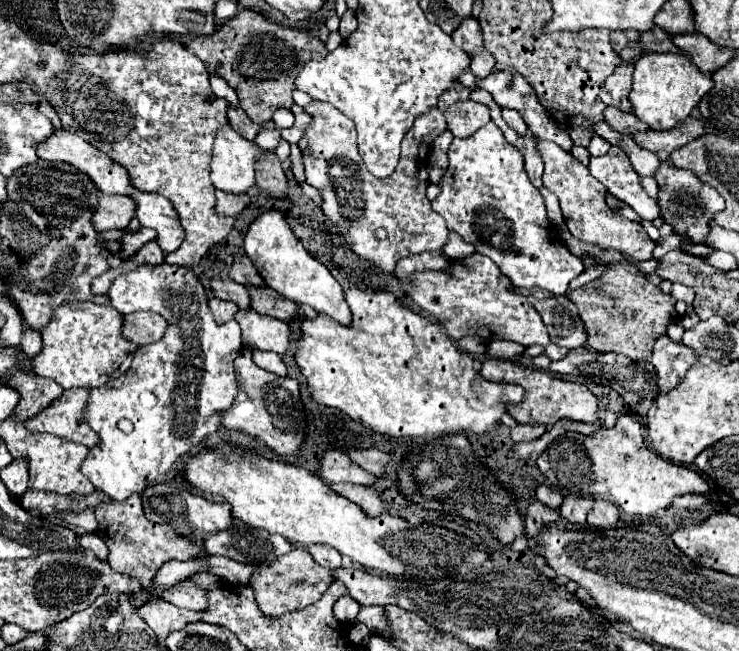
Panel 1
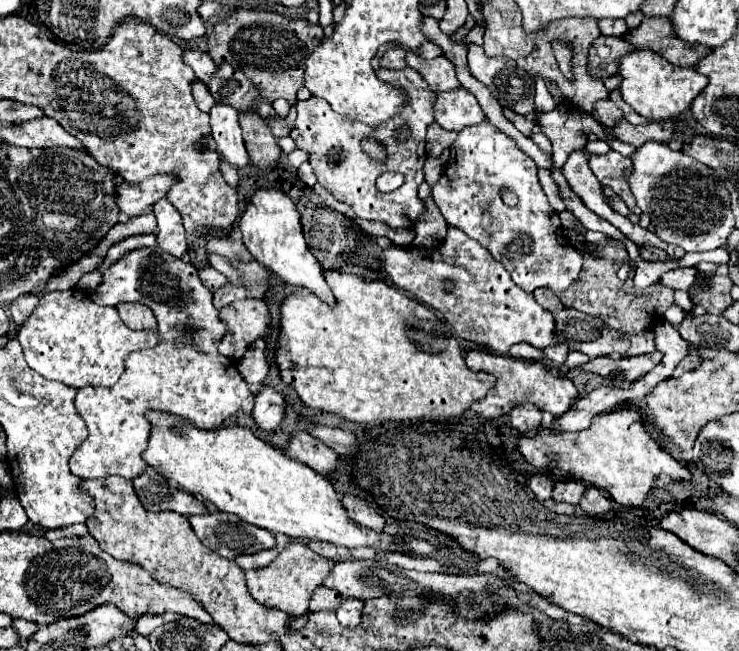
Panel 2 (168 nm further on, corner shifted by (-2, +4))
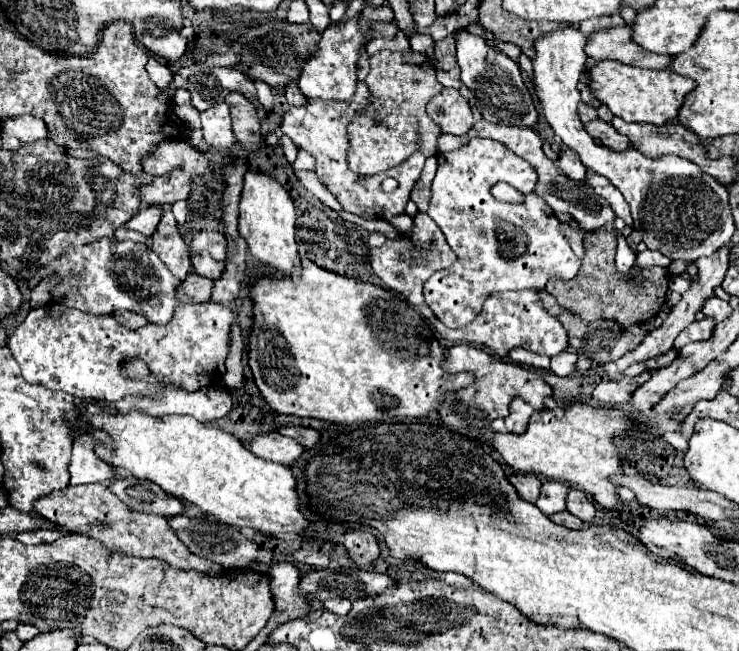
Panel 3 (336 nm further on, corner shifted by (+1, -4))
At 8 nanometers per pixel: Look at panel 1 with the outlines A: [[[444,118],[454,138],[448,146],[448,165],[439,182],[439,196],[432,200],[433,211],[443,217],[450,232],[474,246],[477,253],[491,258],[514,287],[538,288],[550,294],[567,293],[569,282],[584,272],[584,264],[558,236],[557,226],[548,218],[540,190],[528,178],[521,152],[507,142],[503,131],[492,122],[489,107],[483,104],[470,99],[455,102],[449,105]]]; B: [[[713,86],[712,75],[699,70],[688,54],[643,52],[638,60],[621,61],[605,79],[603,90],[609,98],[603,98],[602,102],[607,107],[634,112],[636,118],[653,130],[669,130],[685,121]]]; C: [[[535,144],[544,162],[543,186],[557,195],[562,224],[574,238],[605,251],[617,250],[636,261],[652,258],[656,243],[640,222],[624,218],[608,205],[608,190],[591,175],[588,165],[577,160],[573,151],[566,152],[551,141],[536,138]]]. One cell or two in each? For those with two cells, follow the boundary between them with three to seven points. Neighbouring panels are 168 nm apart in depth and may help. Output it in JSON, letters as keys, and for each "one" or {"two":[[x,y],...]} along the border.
{"A":{"two":[[491,121],[485,123],[466,137],[454,137]]},"B":{"two":[[636,60],[633,65],[631,88],[627,94],[632,110]]},"C":"one"}

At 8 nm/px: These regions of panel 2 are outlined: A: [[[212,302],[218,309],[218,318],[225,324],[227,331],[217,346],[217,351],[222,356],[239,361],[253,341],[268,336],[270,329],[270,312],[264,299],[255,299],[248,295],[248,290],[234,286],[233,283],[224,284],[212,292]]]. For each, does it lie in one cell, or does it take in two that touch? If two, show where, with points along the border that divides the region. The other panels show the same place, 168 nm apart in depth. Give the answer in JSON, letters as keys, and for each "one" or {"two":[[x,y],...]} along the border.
{"A":{"two":[[249,296],[237,299],[218,309]]}}

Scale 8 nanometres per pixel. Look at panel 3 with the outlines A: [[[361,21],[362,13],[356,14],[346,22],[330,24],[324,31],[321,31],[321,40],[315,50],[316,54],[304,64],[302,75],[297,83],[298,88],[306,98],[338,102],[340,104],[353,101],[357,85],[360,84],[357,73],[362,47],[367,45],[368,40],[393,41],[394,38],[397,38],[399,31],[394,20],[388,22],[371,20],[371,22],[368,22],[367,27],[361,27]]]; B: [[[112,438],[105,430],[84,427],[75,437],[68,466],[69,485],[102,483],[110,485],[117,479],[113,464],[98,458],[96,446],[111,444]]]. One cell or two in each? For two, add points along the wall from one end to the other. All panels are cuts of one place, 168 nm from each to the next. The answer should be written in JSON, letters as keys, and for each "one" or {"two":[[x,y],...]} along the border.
{"A":"one","B":"one"}

